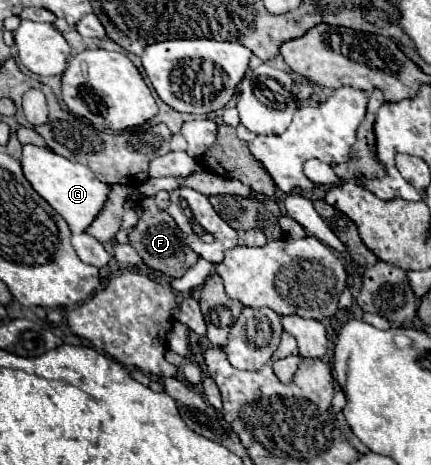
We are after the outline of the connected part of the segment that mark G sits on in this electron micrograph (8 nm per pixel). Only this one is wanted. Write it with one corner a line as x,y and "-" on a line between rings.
26,144
22,150
22,170
32,188
68,222
72,232
86,232
110,194
110,184
100,182
90,168
78,162
70,162
48,148

